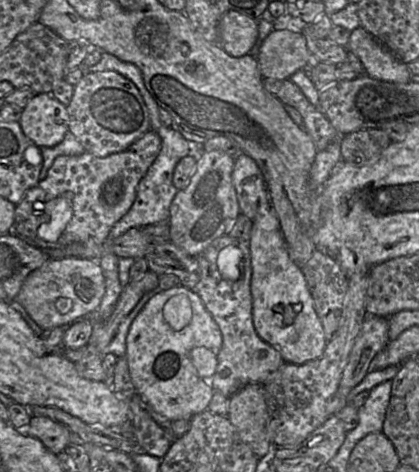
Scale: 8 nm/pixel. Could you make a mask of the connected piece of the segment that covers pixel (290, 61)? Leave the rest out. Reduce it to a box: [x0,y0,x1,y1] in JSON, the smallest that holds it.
[256,29,309,80]

